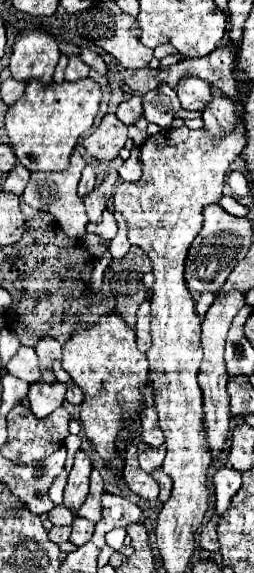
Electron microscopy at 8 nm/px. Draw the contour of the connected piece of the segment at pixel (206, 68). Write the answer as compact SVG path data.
M222 46L204 58L184 58L178 64L162 68L156 74L156 78L160 84L176 88L182 78L196 76L196 78L206 80L212 88L218 88L222 92L222 96L230 98L236 104L238 102L238 98L236 98L238 88L236 88L234 76L232 76L234 56L236 56L236 48Z

